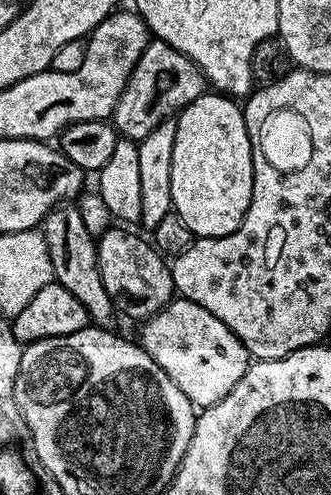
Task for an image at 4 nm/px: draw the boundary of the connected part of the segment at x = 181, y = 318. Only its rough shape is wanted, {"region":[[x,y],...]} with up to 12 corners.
{"region":[[172,297],[142,350],[196,408],[245,376],[245,344],[201,304]]}

